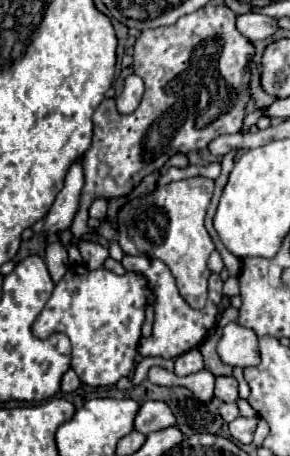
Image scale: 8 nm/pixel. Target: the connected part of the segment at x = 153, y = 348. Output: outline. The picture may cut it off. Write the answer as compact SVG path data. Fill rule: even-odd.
M123 256L121 260L123 268L125 270L131 270L131 272L139 272L139 274L145 274L147 280L149 280L149 288L155 292L157 296L157 302L155 302L155 324L153 324L153 334L151 338L143 338L139 342L139 352L143 356L161 356L161 358L177 358L181 356L183 352L189 352L191 348L197 348L207 332L215 326L215 320L217 320L217 306L221 302L221 296L223 296L223 282L219 278L219 274L211 274L209 276L209 296L207 296L207 304L205 308L201 310L195 310L191 308L183 296L179 294L177 286L175 286L175 280L173 280L173 274L171 270L167 268L167 264L163 264L159 258L149 258L149 256Z

